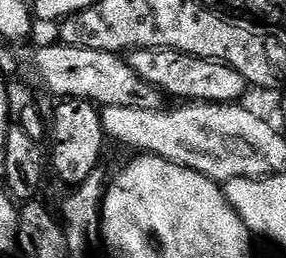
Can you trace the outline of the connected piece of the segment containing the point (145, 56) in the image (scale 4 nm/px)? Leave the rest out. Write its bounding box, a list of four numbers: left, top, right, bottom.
[128,49,251,105]

